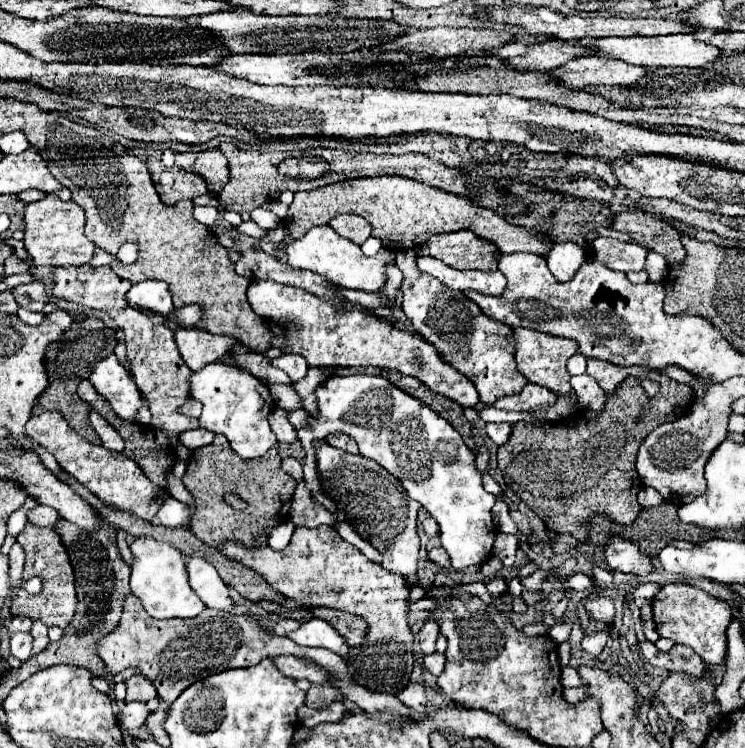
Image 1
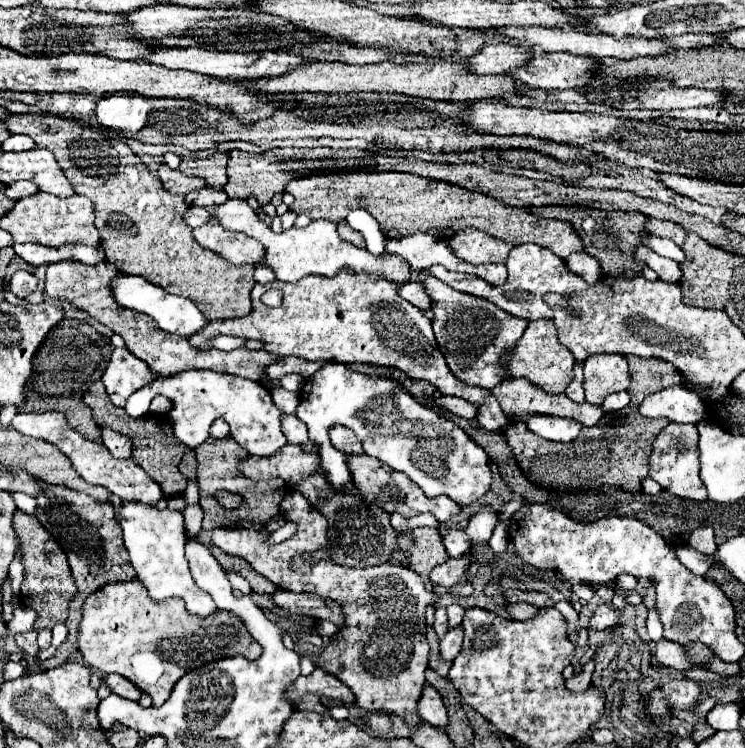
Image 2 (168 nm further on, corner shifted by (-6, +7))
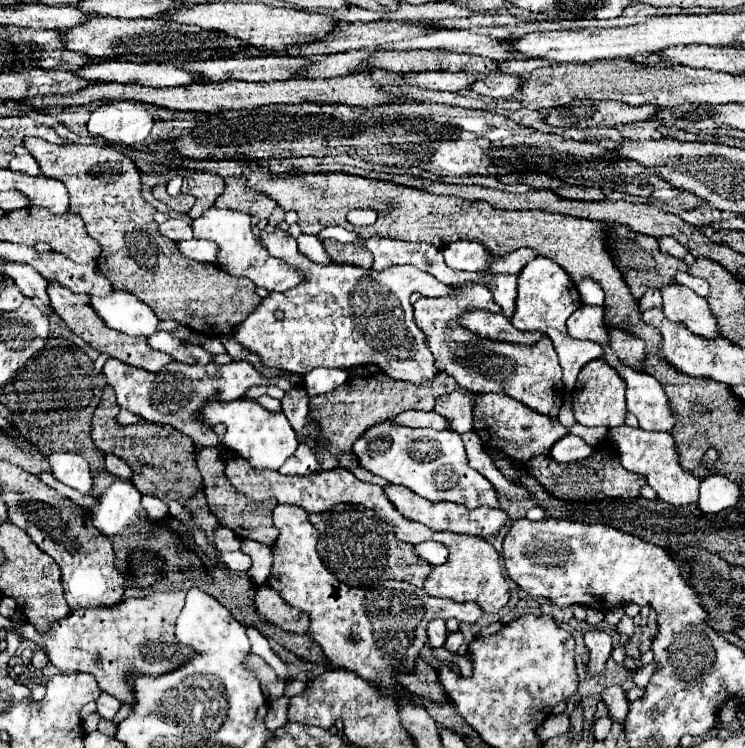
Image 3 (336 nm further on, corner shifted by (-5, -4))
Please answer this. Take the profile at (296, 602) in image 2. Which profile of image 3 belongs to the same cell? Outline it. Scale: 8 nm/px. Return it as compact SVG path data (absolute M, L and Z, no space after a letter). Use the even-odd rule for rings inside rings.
M267 583L259 585L255 591L255 609L265 621L281 627L283 631L307 633L309 629L309 617L281 599L281 595L273 587L267 587Z

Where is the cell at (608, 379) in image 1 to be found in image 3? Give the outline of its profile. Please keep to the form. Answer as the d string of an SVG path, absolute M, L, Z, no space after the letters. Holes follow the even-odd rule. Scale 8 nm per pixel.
M601 357L593 359L581 369L573 389L573 413L575 413L575 419L587 427L615 429L625 425L625 413L627 413L625 383L619 377L619 373L613 367L609 367Z

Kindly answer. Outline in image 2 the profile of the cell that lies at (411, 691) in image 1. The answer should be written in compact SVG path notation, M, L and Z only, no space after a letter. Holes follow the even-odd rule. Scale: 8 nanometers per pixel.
M426 682L424 684L424 692L420 696L420 704L418 704L418 712L420 712L420 718L432 726L440 726L444 728L446 722L448 722L448 716L446 716L446 706L442 702L442 696Z

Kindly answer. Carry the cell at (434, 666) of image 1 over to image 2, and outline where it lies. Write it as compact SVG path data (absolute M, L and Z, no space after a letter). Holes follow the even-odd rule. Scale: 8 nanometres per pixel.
M460 626L446 632L446 636L440 640L440 658L442 660L452 662L458 656L460 646L462 646L462 636L464 636L464 632Z

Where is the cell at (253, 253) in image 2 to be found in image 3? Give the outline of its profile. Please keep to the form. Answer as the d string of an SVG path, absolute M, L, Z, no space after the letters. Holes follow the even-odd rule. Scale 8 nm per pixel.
M189 239L189 241L179 241L177 249L195 261L203 261L203 263L215 263L217 259L217 245L205 239Z

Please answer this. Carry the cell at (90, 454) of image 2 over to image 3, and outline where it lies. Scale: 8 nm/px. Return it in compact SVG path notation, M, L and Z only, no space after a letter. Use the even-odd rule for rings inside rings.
M107 471L105 473L99 473L99 475L95 475L93 477L93 493L101 493L103 489L107 489L109 485L111 485L111 481L115 481L117 477L113 477L113 475L109 475Z

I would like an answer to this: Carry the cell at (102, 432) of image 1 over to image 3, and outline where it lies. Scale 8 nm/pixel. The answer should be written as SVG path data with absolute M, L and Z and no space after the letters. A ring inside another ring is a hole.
M107 455L107 471L119 479L125 479L125 481L131 481L133 473L131 469L127 467L127 463L115 455Z

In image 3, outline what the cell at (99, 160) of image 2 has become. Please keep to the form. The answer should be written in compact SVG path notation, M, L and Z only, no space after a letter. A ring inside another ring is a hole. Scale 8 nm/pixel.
M37 137L25 139L25 149L37 159L43 175L59 179L67 187L71 197L69 211L81 215L87 225L87 233L101 243L103 251L97 259L97 267L111 281L115 291L123 289L133 293L137 299L147 303L159 319L177 319L205 337L233 335L235 327L239 327L239 323L243 323L247 315L261 303L251 279L233 277L215 265L197 263L183 257L177 245L157 231L157 223L153 219L155 207L141 199L139 169L125 153L101 145L51 145Z

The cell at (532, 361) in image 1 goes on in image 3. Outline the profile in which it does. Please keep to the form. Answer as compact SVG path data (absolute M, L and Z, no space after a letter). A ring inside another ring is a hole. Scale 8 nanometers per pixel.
M463 283L453 287L453 291L455 295L447 297L421 297L413 305L415 323L425 333L427 347L435 359L435 367L455 377L457 383L465 389L471 389L475 393L503 393L537 413L557 419L563 405L565 385L561 381L561 367L553 343L549 339L543 339L537 345L511 345L505 341L481 339L473 331L461 327L457 323L457 315L477 309L502 313L501 307L493 301L493 295L485 285Z

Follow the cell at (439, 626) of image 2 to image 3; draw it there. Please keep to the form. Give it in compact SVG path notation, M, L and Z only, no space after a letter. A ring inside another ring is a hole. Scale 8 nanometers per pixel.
M435 619L427 625L427 645L429 647L443 647L447 637L447 629L445 629L445 621L443 619Z

